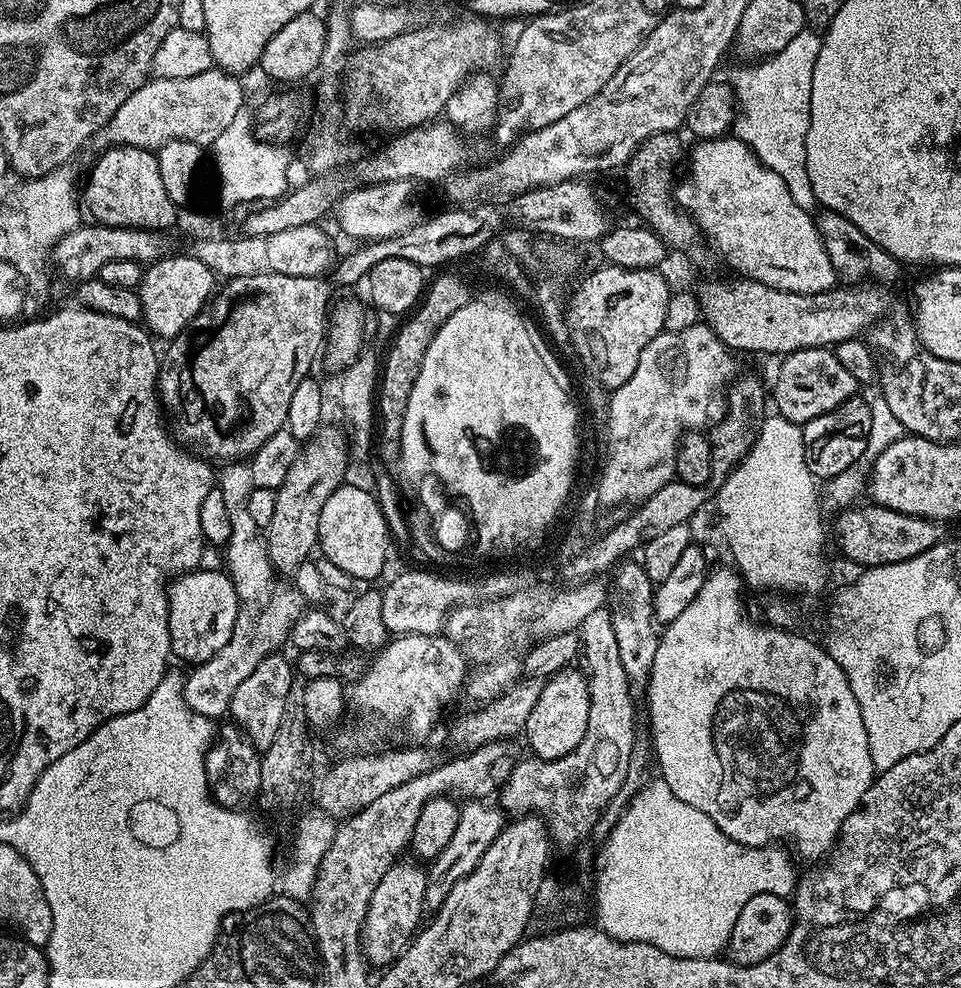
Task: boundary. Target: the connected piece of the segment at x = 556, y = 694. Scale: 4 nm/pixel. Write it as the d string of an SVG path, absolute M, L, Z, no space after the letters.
M569 666L557 676L549 677L544 683L544 690L538 696L538 702L530 718L526 718L523 739L528 739L532 747L531 755L537 760L557 760L570 754L582 742L590 722L590 690L588 678L583 671L575 672Z

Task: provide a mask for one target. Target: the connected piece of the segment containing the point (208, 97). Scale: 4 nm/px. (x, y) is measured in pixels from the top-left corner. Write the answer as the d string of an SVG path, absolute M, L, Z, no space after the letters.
M215 66L202 74L194 74L194 78L149 78L141 88L134 90L134 94L130 94L130 98L126 98L126 102L122 102L122 106L118 106L118 110L114 110L114 118L110 118L104 129L92 137L91 147L103 150L117 144L129 144L135 148L158 150L171 140L211 146L218 134L222 134L222 130L226 130L226 126L230 126L230 122L234 122L234 118L241 115L244 88L236 80L239 79L233 73Z

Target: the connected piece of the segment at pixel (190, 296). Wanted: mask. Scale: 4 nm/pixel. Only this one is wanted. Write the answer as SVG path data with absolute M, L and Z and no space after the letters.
M169 254L163 260L153 260L143 269L138 289L140 312L144 315L143 323L147 331L156 338L177 336L212 299L214 295L212 281L213 272L192 254L186 256Z

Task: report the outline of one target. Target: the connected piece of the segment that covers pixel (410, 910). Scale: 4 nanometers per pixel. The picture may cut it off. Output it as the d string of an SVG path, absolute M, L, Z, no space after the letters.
M400 858L382 877L382 882L374 886L374 894L370 894L370 906L366 910L366 922L360 931L360 939L364 941L364 958L369 965L387 966L393 964L408 948L408 943L421 927L420 915L426 912L424 899L426 898L427 876L425 865L415 859Z

